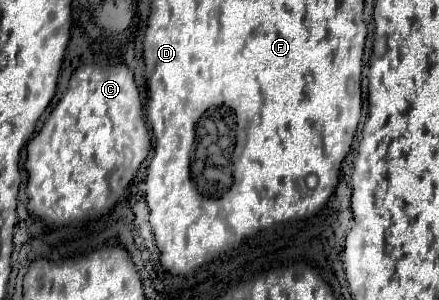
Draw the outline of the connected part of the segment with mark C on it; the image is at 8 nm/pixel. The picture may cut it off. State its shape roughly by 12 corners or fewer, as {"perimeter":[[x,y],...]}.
{"perimeter":[[79,65],[27,145],[29,211],[109,213],[147,151],[133,71]]}

